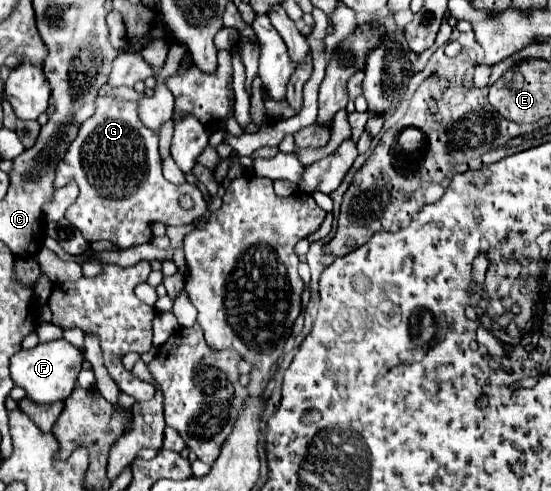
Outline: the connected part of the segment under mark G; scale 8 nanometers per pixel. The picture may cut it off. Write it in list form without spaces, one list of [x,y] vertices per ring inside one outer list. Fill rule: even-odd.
[[[98,98],[96,100],[96,114],[80,126],[80,134],[68,146],[68,152],[62,160],[62,164],[56,170],[56,180],[54,186],[62,188],[70,180],[78,184],[78,198],[76,202],[66,210],[66,220],[74,224],[88,242],[96,240],[110,240],[112,244],[120,248],[130,248],[138,244],[150,242],[150,224],[152,222],[162,222],[166,226],[184,226],[190,224],[194,218],[204,216],[208,210],[206,200],[202,198],[202,192],[192,186],[192,184],[182,184],[174,186],[162,176],[162,160],[158,154],[158,134],[154,134],[150,128],[146,128],[136,112],[136,102],[126,102],[120,98]],[[188,194],[194,202],[190,210],[184,210],[180,206],[180,196]]]

